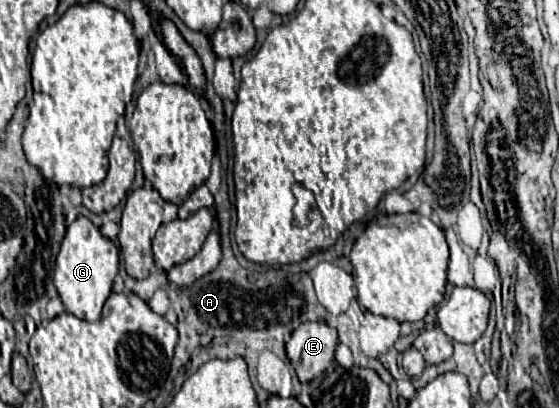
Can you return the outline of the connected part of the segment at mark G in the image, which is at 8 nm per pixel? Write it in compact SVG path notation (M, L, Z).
M78 217L68 225L54 267L54 287L68 313L84 321L98 321L100 311L112 293L112 283L118 273L118 247L100 235L90 219Z

